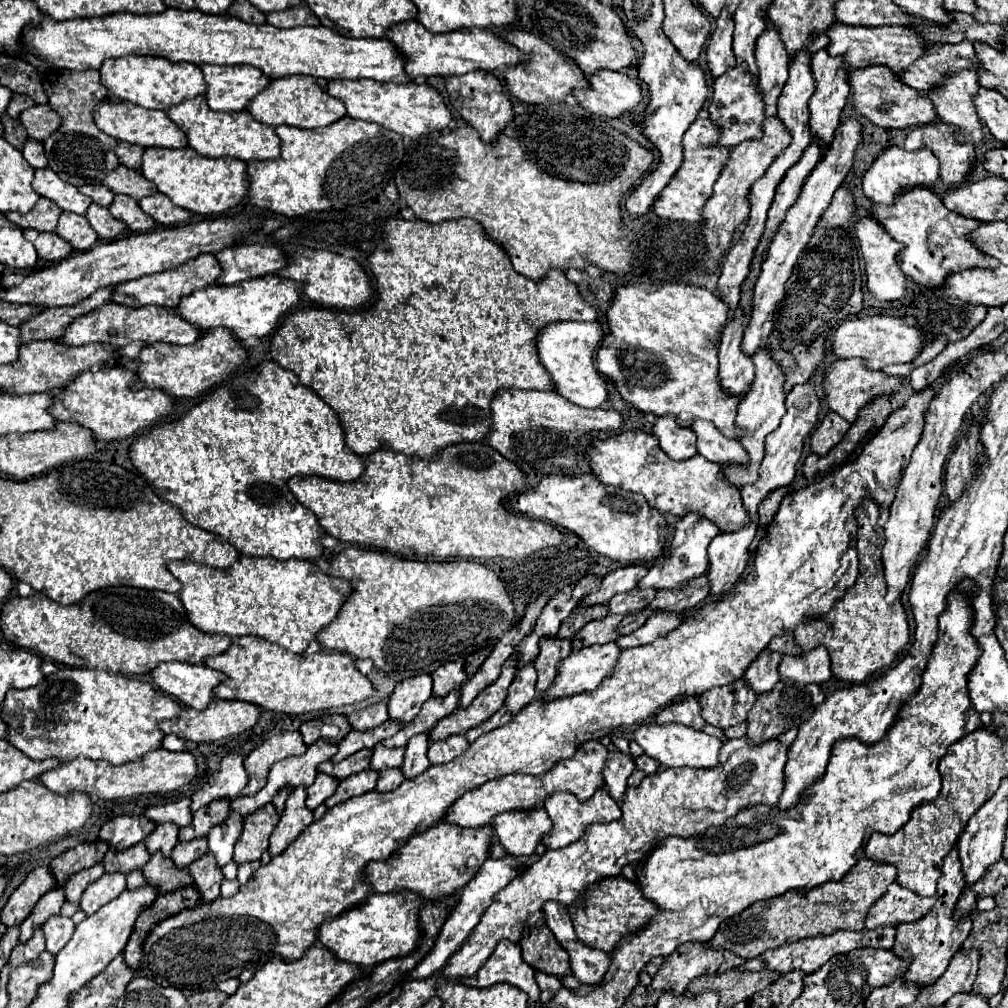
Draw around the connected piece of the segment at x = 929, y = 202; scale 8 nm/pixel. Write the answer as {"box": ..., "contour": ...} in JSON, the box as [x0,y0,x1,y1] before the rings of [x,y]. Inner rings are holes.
{"box":[868,188,1000,288],"contour":[[[910,188],[896,196],[892,206],[872,204],[868,214],[876,218],[884,230],[896,240],[902,242],[902,250],[898,252],[898,266],[904,276],[916,284],[926,288],[938,288],[952,272],[960,272],[966,268],[996,268],[1000,262],[996,258],[984,256],[970,240],[968,234],[976,230],[978,220],[960,216],[958,212],[950,212],[942,200],[928,188]]]}

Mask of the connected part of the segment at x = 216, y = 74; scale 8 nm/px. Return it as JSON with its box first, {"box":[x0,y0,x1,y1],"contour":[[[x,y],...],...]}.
{"box":[200,66,270,112],"contour":[[[200,66],[206,80],[206,102],[212,110],[242,112],[270,80],[252,66]]]}

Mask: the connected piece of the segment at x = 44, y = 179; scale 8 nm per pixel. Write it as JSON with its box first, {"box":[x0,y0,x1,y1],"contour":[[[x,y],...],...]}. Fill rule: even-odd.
{"box":[32,168,92,214],"contour":[[[40,168],[34,172],[32,188],[38,196],[56,202],[60,210],[68,210],[74,214],[84,214],[92,202],[88,200],[88,196],[80,194],[76,186],[62,182],[50,168]]]}

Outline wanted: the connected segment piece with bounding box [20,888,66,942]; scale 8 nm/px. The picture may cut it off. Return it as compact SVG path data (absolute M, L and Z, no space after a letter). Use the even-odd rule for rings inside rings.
M52 888L50 892L46 892L38 900L34 910L28 914L28 918L22 922L22 926L20 926L20 930L22 930L20 942L28 940L32 936L32 932L44 924L46 918L50 918L54 914L60 914L60 908L62 908L64 902L66 902L66 896L64 896L62 888Z

